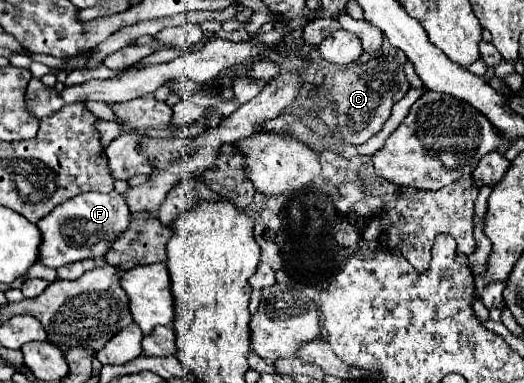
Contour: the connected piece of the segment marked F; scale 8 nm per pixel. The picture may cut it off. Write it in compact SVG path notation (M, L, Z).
M114 190L108 194L86 192L56 206L36 226L42 230L44 238L40 246L40 262L52 268L60 268L86 258L94 258L98 262L104 260L106 250L110 250L110 242L114 242L122 230L128 230L130 212L126 198Z

